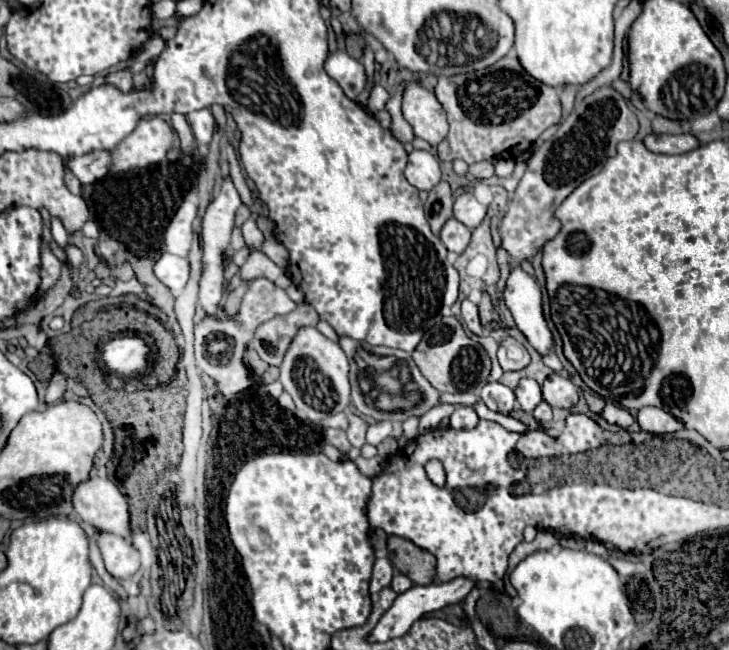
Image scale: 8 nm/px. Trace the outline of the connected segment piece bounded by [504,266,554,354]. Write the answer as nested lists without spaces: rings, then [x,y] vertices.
[[[520,266],[512,268],[504,288],[504,302],[512,312],[518,330],[528,338],[528,342],[546,354],[552,350],[552,332],[542,314],[542,292],[536,280],[526,274]]]

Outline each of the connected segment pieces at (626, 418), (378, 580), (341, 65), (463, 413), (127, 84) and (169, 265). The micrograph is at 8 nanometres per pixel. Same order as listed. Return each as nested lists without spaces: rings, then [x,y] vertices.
[[[606,404],[604,410],[600,412],[600,416],[608,422],[608,424],[616,424],[620,428],[628,428],[634,424],[634,418],[630,416],[630,412],[626,408],[614,406],[614,404]]]
[[[386,558],[376,560],[374,564],[374,572],[372,572],[372,580],[370,580],[370,596],[376,596],[382,588],[386,588],[392,580],[394,568]]]
[[[336,50],[334,54],[330,54],[326,60],[326,72],[342,86],[344,94],[350,100],[356,100],[366,86],[366,70],[362,62],[348,56],[346,52]]]
[[[458,406],[454,414],[450,416],[450,428],[454,430],[464,430],[464,428],[474,428],[478,424],[478,416],[470,406]]]
[[[118,70],[118,72],[114,72],[114,74],[108,74],[106,82],[108,82],[108,84],[114,84],[116,88],[120,88],[120,90],[124,90],[124,92],[130,90],[132,84],[134,84],[130,70]]]
[[[162,254],[156,260],[154,274],[176,294],[186,286],[188,276],[190,276],[190,266],[186,258],[180,258],[174,254]]]

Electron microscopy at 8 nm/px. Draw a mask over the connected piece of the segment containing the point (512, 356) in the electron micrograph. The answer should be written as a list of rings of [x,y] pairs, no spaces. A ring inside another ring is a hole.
[[[506,336],[498,346],[498,362],[502,370],[522,370],[530,364],[530,354],[520,342]]]

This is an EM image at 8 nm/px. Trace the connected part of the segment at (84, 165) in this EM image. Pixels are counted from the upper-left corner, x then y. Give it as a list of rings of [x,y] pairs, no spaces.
[[[96,150],[92,154],[70,158],[70,162],[66,166],[74,172],[74,176],[82,184],[92,184],[106,176],[106,172],[110,170],[110,164],[112,164],[110,150]]]

